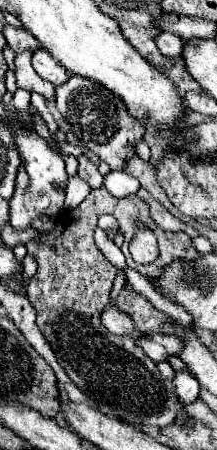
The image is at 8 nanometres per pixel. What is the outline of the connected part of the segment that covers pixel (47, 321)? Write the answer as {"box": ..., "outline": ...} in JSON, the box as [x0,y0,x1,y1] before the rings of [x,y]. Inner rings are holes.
{"box":[26,188,200,426],"outline":[[[98,188],[92,190],[78,208],[62,210],[62,214],[54,218],[54,230],[50,234],[40,234],[38,242],[26,244],[28,254],[34,256],[38,264],[36,274],[28,282],[26,296],[38,312],[36,324],[50,342],[56,360],[80,390],[84,390],[94,400],[106,404],[110,412],[124,422],[168,426],[180,414],[180,402],[176,394],[172,394],[172,382],[166,380],[164,390],[164,378],[156,370],[156,364],[136,346],[136,342],[130,336],[114,336],[100,324],[100,314],[110,302],[116,304],[120,310],[128,312],[140,332],[158,332],[162,330],[162,322],[166,322],[166,318],[162,318],[162,312],[158,312],[142,294],[138,294],[138,298],[126,300],[120,292],[116,300],[110,300],[112,282],[118,270],[110,264],[93,238],[98,216],[102,214],[110,214],[118,220],[120,230],[124,234],[122,252],[126,256],[128,266],[148,278],[162,272],[162,268],[170,264],[174,258],[194,260],[200,254],[192,248],[188,234],[162,230],[150,218],[148,204],[140,200],[136,194],[116,198],[106,188]],[[136,222],[154,226],[154,234],[158,236],[160,254],[150,264],[136,264],[128,252],[128,244],[134,236]]]}

